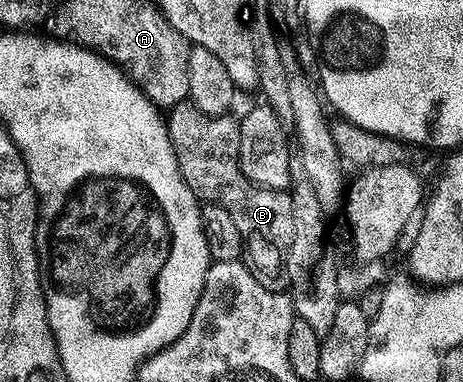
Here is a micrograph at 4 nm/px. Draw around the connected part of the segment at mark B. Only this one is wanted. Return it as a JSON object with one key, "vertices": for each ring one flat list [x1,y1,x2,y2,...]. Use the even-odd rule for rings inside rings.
{"vertices":[[180,103,172,107,167,115,169,140,177,158,179,173,186,185,197,194,198,200,202,204,215,203,231,213,231,221,235,221,235,229,239,229,241,240,245,242,243,255,255,281,272,291,284,292,287,282,283,264,295,233,290,192,268,191,265,187,256,187,241,172,241,124,233,118,232,114,204,115,192,103]]}

